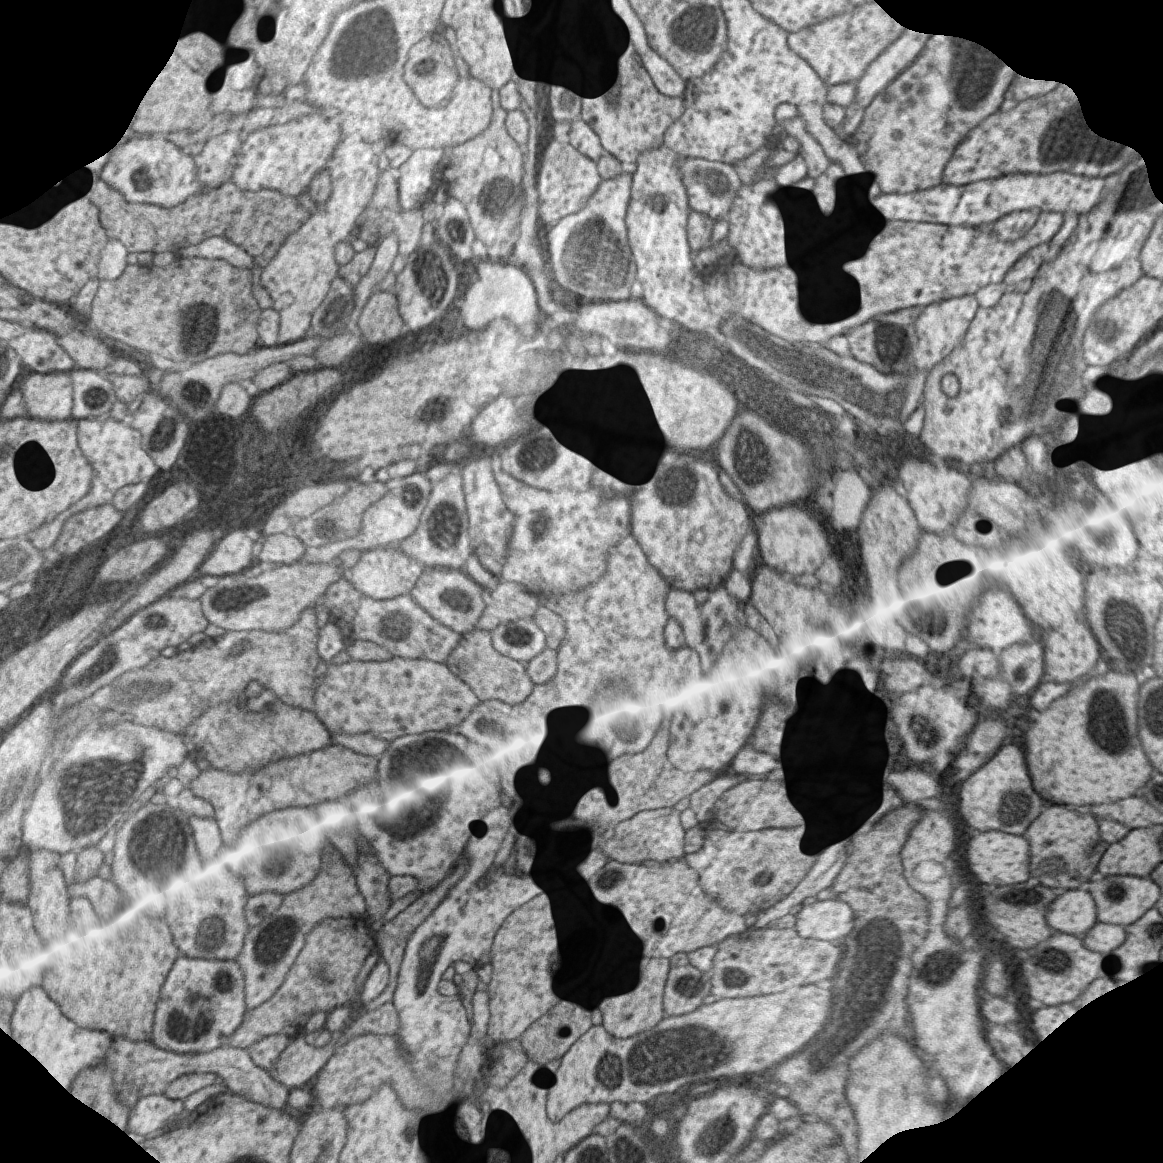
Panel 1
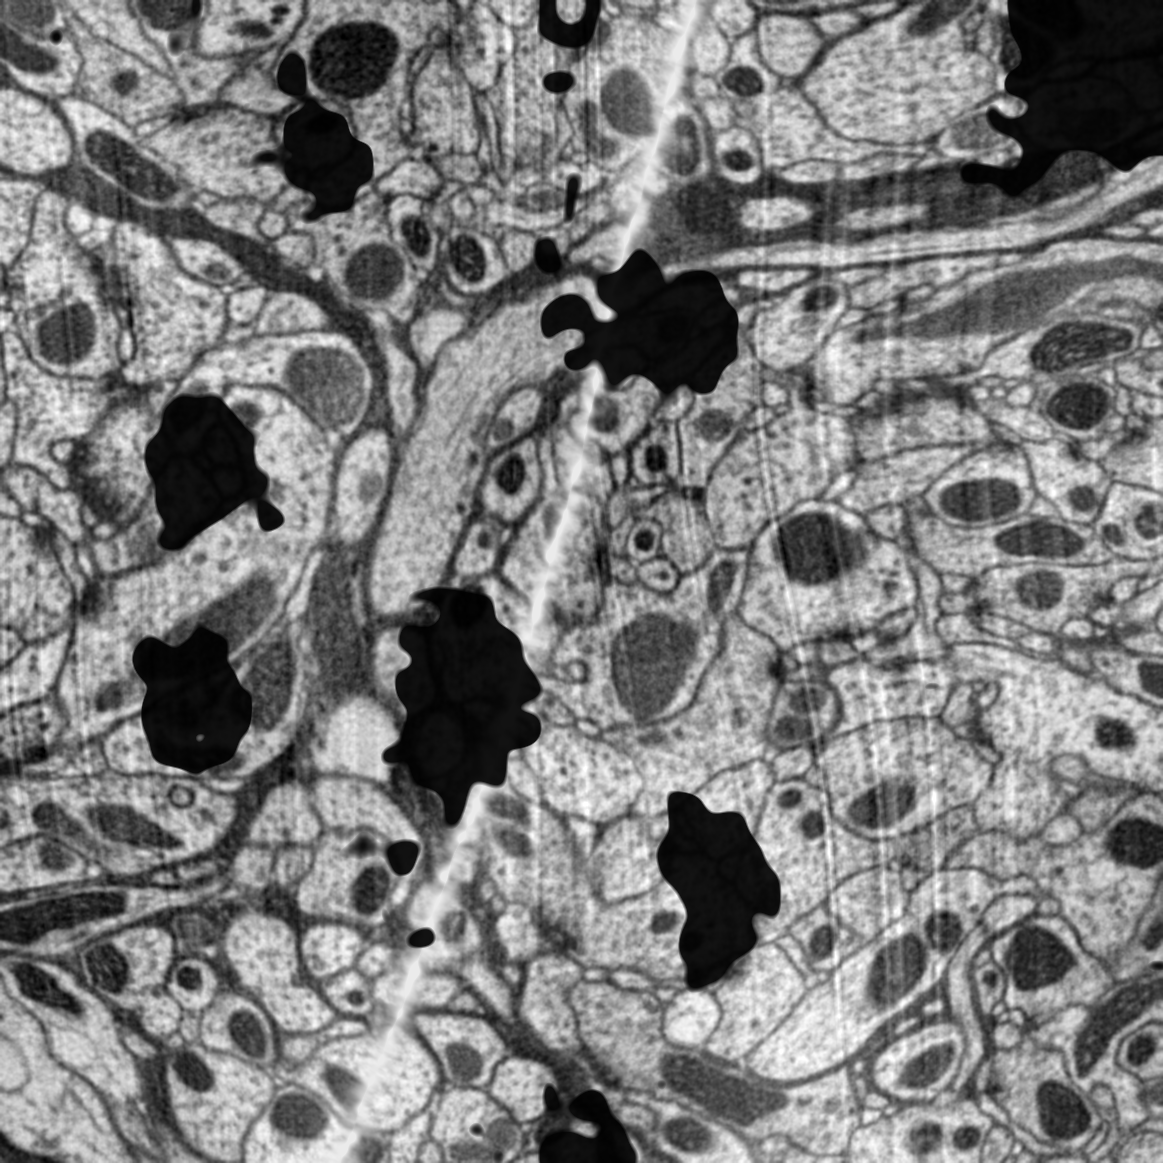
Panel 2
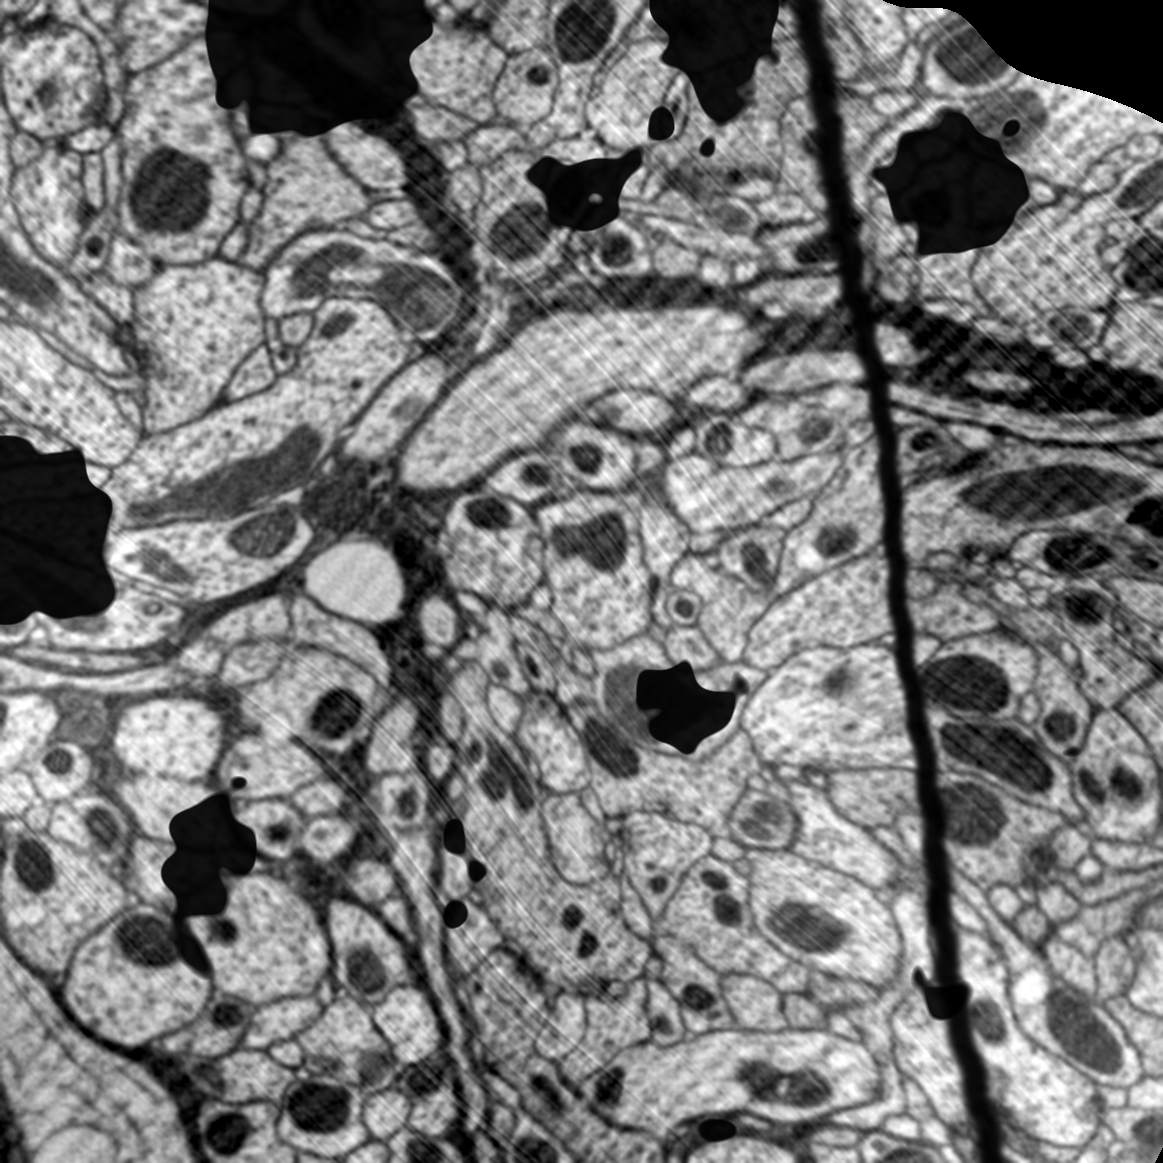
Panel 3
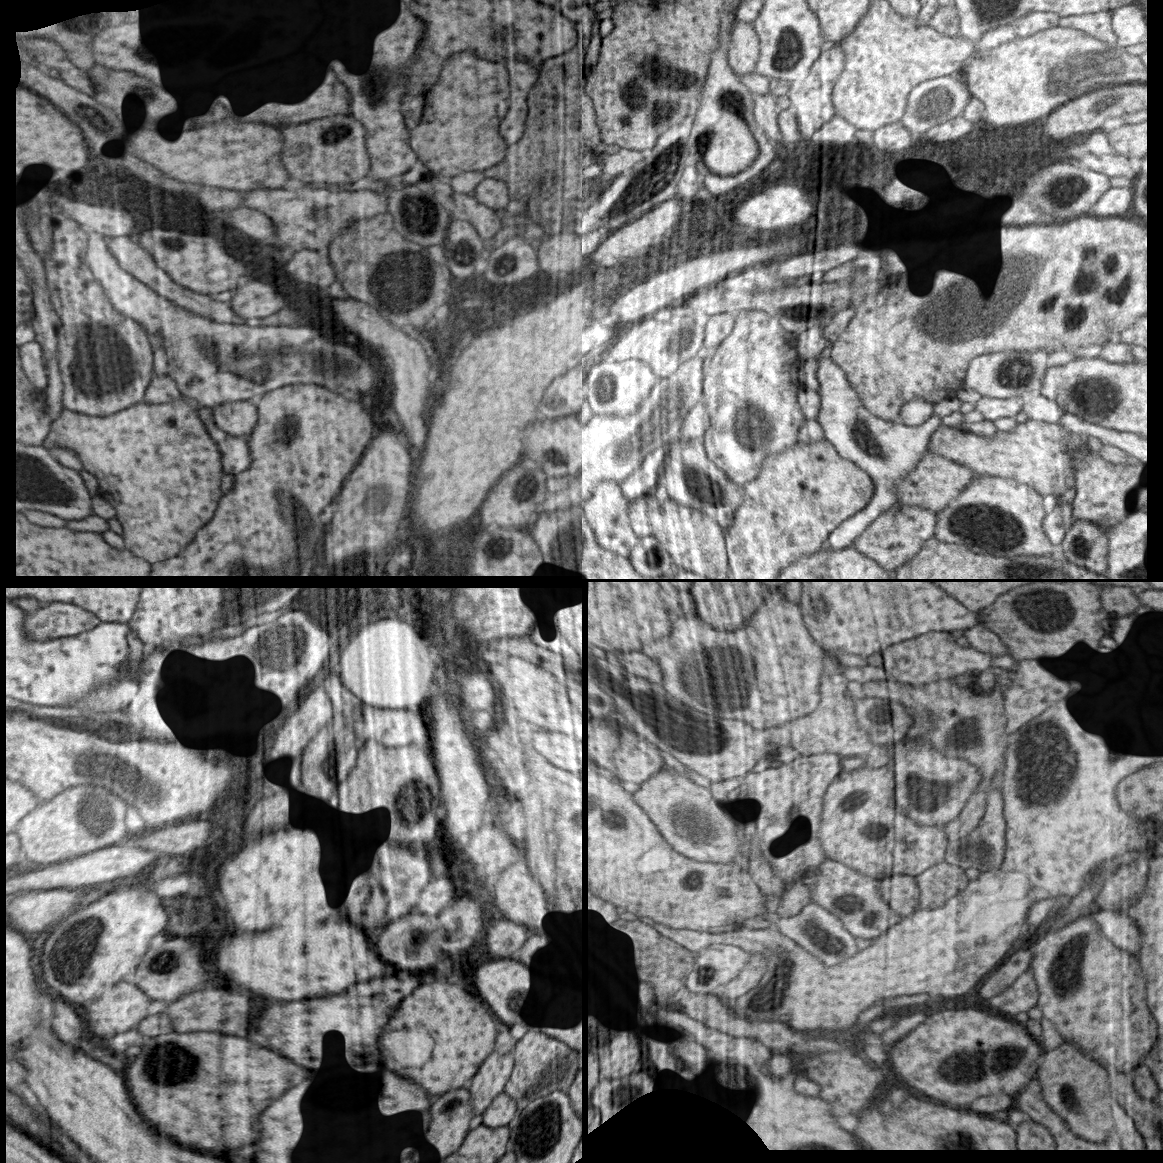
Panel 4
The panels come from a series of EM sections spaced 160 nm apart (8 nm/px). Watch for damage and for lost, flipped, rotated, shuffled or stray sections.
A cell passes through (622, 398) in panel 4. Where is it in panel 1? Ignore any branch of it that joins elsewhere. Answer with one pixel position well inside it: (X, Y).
(396, 516)

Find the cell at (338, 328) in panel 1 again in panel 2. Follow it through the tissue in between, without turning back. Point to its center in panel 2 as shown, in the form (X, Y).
(540, 197)

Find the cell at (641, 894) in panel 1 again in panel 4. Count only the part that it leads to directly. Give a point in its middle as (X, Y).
(859, 828)

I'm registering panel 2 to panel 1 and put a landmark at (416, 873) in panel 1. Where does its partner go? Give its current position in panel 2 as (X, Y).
(899, 610)

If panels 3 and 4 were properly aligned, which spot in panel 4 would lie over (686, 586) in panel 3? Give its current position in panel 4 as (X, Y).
(642, 529)

